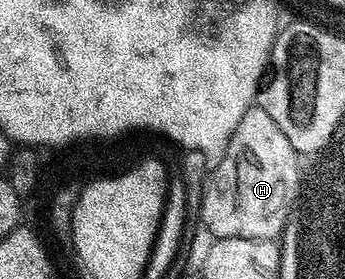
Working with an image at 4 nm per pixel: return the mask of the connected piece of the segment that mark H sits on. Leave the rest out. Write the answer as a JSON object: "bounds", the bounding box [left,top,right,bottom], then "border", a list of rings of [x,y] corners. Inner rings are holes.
{"bounds":[199,107,302,241],"border":[[[251,107],[239,119],[223,159],[208,174],[199,221],[213,232],[214,238],[271,241],[280,238],[302,189],[301,163],[295,147],[291,147],[291,139],[279,131],[279,123],[267,111]]]}

